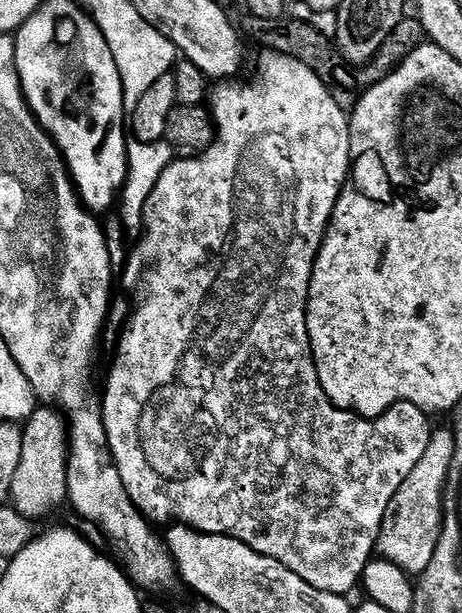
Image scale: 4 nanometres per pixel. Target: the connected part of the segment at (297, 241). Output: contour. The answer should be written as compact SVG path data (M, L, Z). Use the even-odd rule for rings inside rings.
M263 50L260 53L255 77L248 84L219 82L216 88L214 85L209 96L214 143L192 155L192 160L175 160L166 165L147 199L141 223L143 237L132 250L127 260L127 273L123 276L129 287L140 290L139 305L119 340L119 353L111 364L107 389L101 392L107 447L114 465L119 468L121 482L129 498L148 521L162 526L186 522L196 532L237 536L246 544L253 545L256 552L293 570L293 574L309 582L309 586L322 592L347 596L350 588L362 581L365 566L371 563L379 542L379 527L385 518L385 510L393 494L397 494L397 486L409 478L409 470L413 470L421 454L425 454L425 446L429 446L433 429L427 421L430 420L428 413L412 404L395 404L374 419L344 412L331 403L319 385L311 339L307 333L307 295L311 289L315 259L319 256L319 248L323 245L339 194L349 179L353 163L351 126L348 113L335 101L333 94L329 94L321 78L309 70L309 66L280 52ZM235 444L257 444L257 452L247 452L249 446L237 448Z

